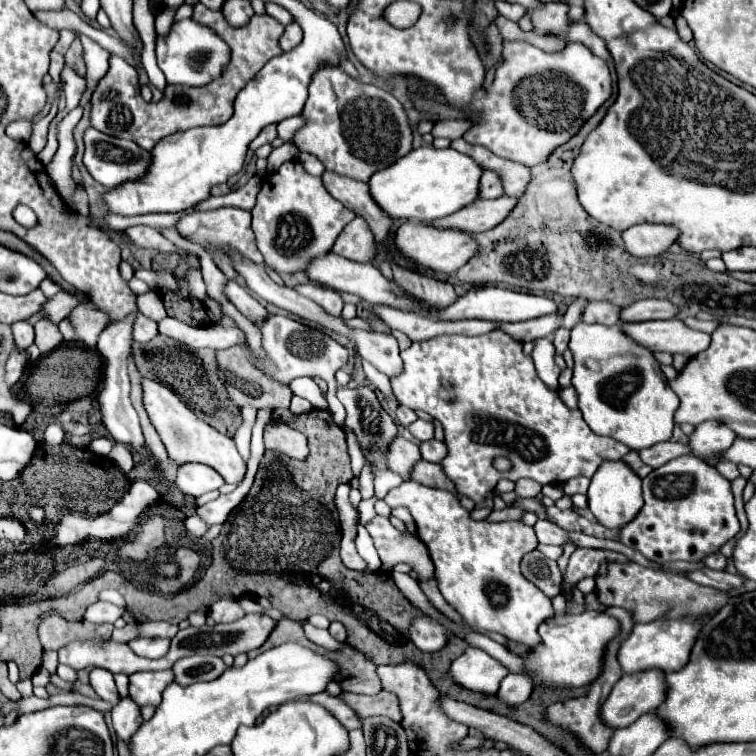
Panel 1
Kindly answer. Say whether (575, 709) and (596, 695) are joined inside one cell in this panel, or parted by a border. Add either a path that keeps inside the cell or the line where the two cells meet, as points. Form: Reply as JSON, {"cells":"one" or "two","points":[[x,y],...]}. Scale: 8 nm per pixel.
{"cells":"one","points":[[588,709]]}

